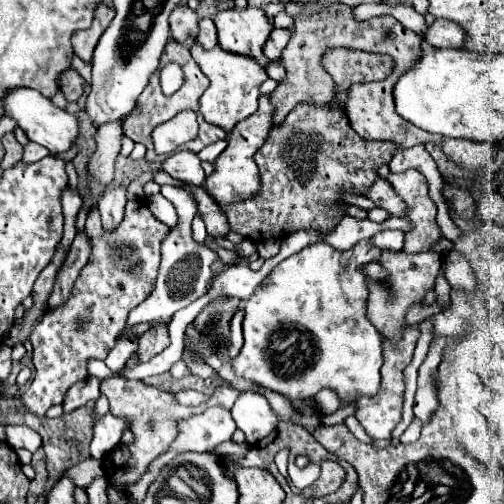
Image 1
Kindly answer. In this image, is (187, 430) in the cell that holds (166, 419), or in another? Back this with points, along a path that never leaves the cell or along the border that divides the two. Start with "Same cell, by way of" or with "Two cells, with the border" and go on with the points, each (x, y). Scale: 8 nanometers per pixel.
Two cells, with the border (156, 459), (164, 454), (164, 452), (167, 452), (172, 442), (176, 439), (177, 423), (180, 420), (201, 414), (205, 407), (219, 406)

